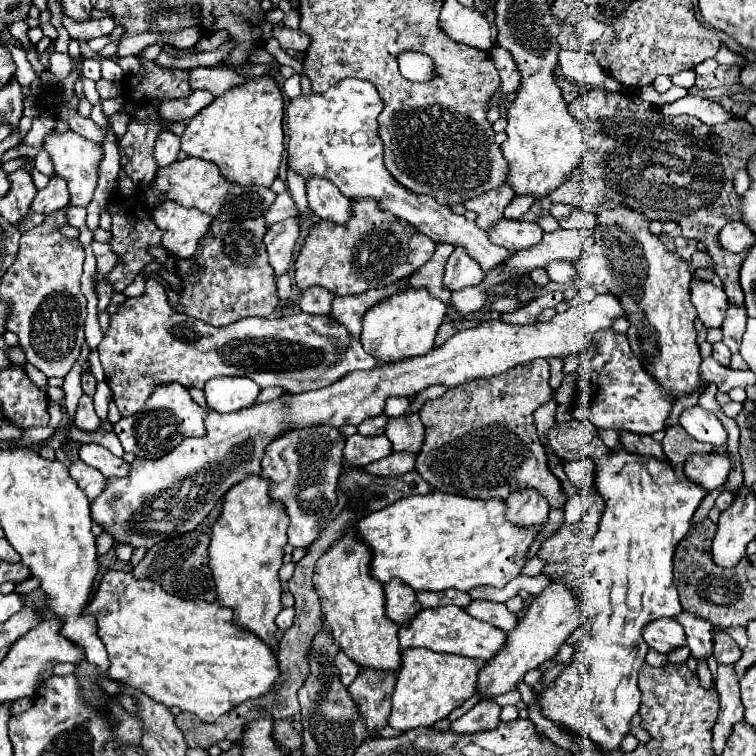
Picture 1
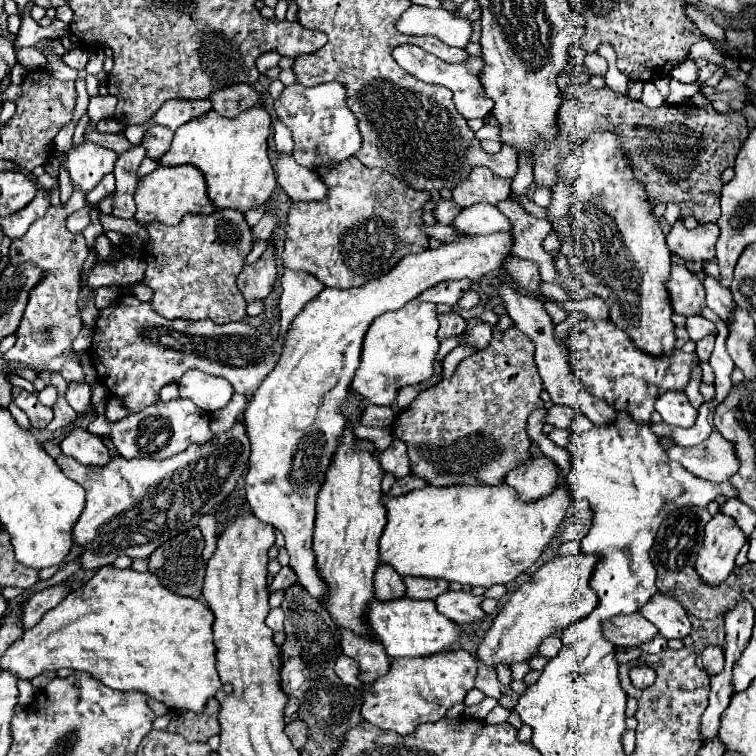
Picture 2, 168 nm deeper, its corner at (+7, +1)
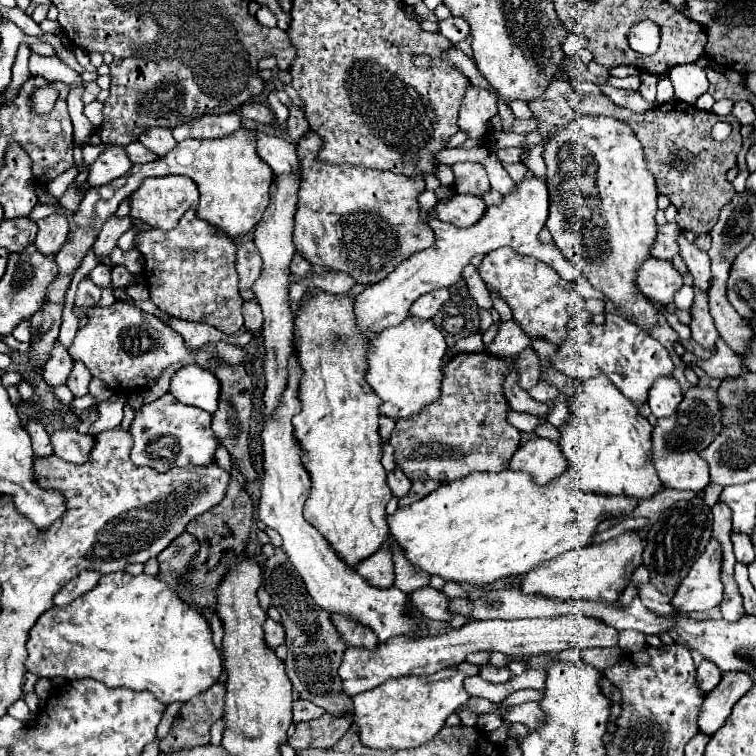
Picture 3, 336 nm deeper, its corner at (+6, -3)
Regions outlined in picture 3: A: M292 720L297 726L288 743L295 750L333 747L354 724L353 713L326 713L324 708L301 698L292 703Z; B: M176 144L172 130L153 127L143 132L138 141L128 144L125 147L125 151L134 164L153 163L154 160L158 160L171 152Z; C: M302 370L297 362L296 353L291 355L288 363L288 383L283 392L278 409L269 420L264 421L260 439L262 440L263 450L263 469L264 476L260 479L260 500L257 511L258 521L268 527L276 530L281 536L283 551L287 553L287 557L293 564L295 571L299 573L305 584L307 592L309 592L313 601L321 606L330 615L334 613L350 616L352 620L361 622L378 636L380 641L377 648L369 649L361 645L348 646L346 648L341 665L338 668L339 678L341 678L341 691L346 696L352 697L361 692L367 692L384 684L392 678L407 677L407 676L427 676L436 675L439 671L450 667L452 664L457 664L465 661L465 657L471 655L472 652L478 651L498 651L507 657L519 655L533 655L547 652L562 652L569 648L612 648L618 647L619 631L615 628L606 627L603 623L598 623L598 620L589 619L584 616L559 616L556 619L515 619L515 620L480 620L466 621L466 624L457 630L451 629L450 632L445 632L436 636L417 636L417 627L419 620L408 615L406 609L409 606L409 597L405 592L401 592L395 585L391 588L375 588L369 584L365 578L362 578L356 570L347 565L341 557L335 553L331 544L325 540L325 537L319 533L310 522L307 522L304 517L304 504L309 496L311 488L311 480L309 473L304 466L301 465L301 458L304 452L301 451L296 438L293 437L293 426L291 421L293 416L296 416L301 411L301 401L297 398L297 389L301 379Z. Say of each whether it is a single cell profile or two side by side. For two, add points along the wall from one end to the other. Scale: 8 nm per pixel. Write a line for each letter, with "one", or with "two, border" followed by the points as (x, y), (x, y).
A: two, border (326, 713), (315, 719), (302, 720), (296, 724)
B: two, border (138, 141), (149, 149), (159, 157)
C: two, border (416, 636), (411, 638), (407, 635), (393, 635), (388, 639), (380, 641)

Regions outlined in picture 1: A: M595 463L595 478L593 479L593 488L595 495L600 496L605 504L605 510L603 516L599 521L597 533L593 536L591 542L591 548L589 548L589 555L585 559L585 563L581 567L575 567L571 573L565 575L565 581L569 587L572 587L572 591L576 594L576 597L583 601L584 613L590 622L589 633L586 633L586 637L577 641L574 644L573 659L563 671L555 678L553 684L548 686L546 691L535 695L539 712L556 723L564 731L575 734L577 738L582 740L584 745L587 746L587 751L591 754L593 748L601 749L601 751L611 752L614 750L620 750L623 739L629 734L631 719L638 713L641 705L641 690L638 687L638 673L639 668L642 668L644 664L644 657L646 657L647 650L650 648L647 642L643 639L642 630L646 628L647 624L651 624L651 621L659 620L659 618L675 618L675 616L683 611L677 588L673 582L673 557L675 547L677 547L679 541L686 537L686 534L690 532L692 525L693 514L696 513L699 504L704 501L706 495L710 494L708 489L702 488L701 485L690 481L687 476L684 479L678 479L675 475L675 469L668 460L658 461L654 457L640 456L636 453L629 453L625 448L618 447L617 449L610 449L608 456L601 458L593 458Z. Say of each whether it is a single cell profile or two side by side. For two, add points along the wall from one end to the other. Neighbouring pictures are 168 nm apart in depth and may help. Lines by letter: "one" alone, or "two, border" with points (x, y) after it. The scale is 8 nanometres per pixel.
A: one

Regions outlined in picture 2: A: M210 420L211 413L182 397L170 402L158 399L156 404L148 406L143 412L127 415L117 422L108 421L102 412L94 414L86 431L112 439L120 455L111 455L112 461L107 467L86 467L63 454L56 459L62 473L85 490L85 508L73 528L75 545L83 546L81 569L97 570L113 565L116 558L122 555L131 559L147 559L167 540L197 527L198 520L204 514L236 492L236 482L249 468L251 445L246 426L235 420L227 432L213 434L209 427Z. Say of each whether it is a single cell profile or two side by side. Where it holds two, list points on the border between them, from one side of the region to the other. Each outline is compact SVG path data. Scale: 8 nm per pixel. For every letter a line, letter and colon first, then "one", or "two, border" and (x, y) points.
A: two, border (214, 434), (208, 441), (190, 443), (178, 453), (163, 459), (126, 458), (120, 455)

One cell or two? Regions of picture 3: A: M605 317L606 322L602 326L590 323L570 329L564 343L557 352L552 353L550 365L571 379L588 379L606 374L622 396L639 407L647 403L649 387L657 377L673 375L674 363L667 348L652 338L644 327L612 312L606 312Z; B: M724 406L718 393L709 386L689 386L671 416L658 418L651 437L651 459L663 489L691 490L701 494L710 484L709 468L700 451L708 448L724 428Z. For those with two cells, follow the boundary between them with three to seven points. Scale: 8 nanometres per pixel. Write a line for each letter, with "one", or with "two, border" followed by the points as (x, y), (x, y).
A: one
B: one

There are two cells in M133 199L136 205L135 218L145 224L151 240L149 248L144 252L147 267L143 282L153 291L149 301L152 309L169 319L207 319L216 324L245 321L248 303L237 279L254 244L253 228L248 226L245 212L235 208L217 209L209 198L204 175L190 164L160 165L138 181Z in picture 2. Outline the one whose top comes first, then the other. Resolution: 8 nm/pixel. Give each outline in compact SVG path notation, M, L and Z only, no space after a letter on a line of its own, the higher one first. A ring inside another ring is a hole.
M194 165L162 166L138 181L134 193L135 218L141 224L161 222L177 226L188 214L213 214L217 207L210 200L204 175Z
M235 208L217 209L213 214L188 214L177 226L168 226L161 222L149 222L145 225L151 243L144 252L147 263L144 284L153 291L149 301L152 309L164 318L182 318L188 320L212 320L216 324L245 321L248 306L240 287L238 275L244 268L246 256L253 248L253 228L248 226L245 212Z

